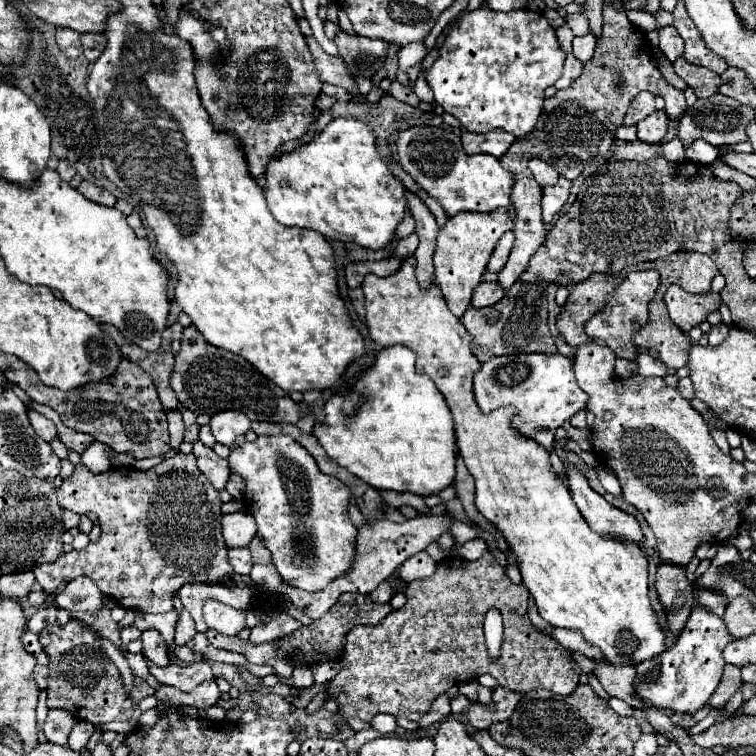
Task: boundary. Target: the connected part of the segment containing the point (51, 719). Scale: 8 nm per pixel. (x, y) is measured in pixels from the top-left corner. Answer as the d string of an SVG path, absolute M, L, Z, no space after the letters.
M49 710L47 720L43 724L43 732L49 742L67 744L71 728L73 728L73 716L67 710Z

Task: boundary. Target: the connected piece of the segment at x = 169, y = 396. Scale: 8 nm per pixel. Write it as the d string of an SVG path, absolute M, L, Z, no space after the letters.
M121 344L121 350L125 350L125 354L135 364L139 364L147 374L151 374L163 408L181 410L181 404L169 386L169 376L173 372L173 354L171 352L143 352L141 348L135 348L135 344Z

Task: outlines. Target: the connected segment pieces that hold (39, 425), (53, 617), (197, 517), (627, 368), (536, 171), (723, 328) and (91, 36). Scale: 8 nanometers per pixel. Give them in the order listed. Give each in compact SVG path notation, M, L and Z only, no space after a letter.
M31 408L27 410L27 416L29 416L29 422L31 422L35 434L41 436L45 442L49 442L49 440L53 440L57 436L57 428L55 428L55 424L51 420L47 420L45 416L41 416L39 412L35 412Z
M45 606L45 608L39 608L39 612L35 612L29 622L27 622L27 628L35 634L39 634L43 628L51 626L57 622L57 608L55 606Z
M177 452L147 472L131 466L115 466L107 472L93 474L87 466L77 464L73 474L59 486L57 500L65 510L73 510L77 514L95 512L101 524L101 540L99 544L89 544L85 550L65 552L53 564L35 566L35 578L47 594L55 592L63 580L69 582L77 576L89 576L99 590L117 600L119 606L159 614L173 608L173 592L177 592L183 584L219 582L233 576L227 562L227 546L221 536L221 498L211 482L205 476L199 476L193 454Z
M617 358L617 360L615 360L615 374L623 376L623 378L631 378L633 374L637 374L637 364L635 364L635 360Z
M533 158L533 160L529 162L529 168L531 168L531 172L533 172L533 176L535 176L535 180L537 180L537 184L539 184L541 188L557 184L559 174L557 174L557 172L555 172L555 168L551 168L545 160Z
M727 324L713 326L711 332L709 332L709 344L711 344L711 346L719 346L719 344L727 338L727 332L729 332L729 326L727 326Z
M87 32L87 34L81 34L81 44L83 44L85 58L89 62L95 62L105 48L105 36L101 32Z

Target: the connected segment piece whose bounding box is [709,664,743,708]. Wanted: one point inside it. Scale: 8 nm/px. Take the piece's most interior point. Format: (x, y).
(731, 682)

